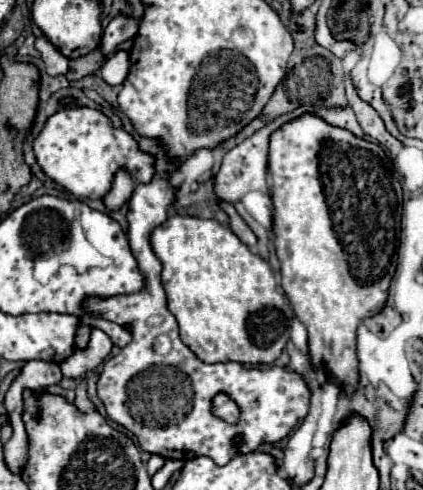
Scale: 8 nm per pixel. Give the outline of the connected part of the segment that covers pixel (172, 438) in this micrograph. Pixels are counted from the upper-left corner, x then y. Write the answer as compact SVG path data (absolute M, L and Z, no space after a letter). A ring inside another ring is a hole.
M153 179L149 185L137 185L135 195L129 201L129 245L131 251L139 263L139 271L145 279L145 287L139 293L131 293L131 295L115 295L115 297L85 297L83 299L83 313L91 315L91 317L103 317L103 319L111 319L115 323L127 323L131 325L133 331L133 339L127 347L121 349L119 355L111 357L105 367L103 373L97 381L97 395L99 399L105 403L107 409L107 417L119 425L123 425L125 429L129 429L137 441L141 443L141 449L153 455L161 455L165 459L193 459L193 457L209 457L213 459L217 465L227 465L233 455L239 453L253 453L259 445L263 443L277 443L281 439L285 439L291 429L297 425L299 419L307 417L309 413L309 399L311 399L311 389L305 381L305 377L289 367L267 367L267 369L255 369L255 367L243 367L241 363L203 363L181 339L179 339L179 331L177 331L177 321L171 315L171 311L167 309L167 299L165 299L165 289L161 285L161 261L155 257L151 245L149 245L149 237L151 231L161 225L167 219L167 209L171 207L175 199L175 187L171 185L169 179ZM159 335L167 335L171 339L171 351L167 355L159 355L155 351L155 339ZM219 391L225 391L241 409L241 417L235 425L229 425L217 417L211 415L211 397ZM155 417L183 417L177 423L169 423L169 425L155 425ZM241 437L241 443L235 443L235 439Z

